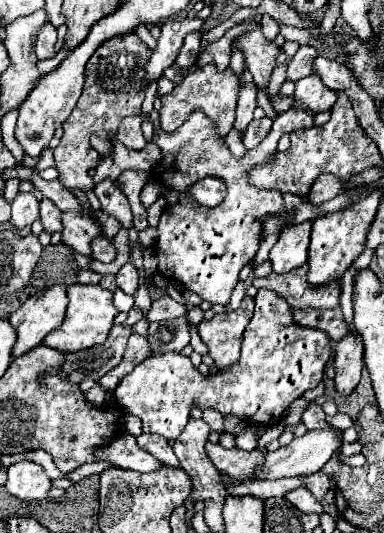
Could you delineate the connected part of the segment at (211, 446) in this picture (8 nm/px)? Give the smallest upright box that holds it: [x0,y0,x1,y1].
[206,443,266,481]

